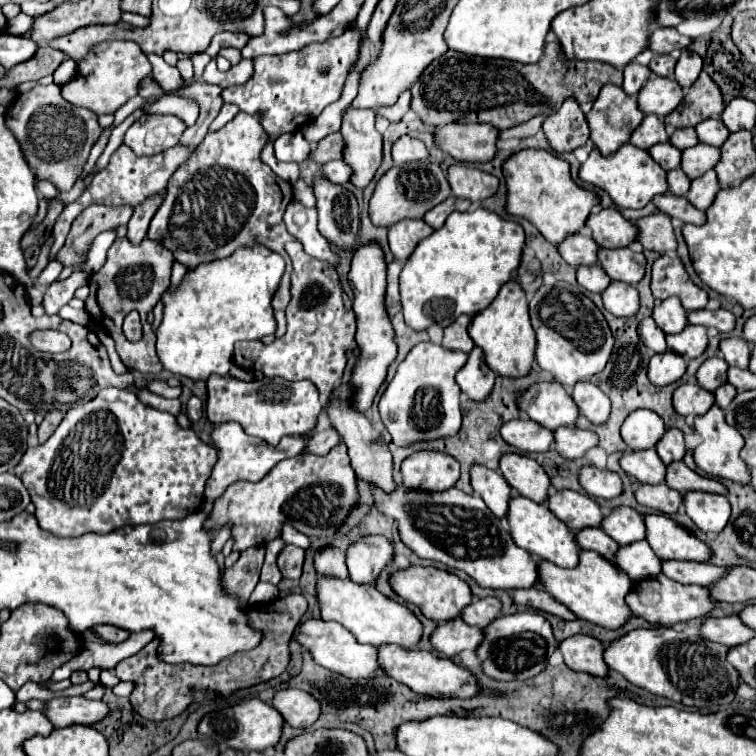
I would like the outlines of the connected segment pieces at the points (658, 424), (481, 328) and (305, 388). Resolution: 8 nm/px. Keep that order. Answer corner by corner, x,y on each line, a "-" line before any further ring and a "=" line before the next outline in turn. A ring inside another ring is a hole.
636,409
622,423
622,439
630,449
648,449
664,435
664,423
658,413
648,409
=
516,281
504,283
498,291
498,297
484,311
474,315
468,333
472,341
478,347
482,347
484,359
490,365
490,369
498,371
500,375
508,375
508,377
520,377
530,371
534,363
536,337
534,337
534,329
528,317
526,295
=
212,375
208,379
208,401
206,415
210,423
226,423
236,421
244,427
244,431
252,437
260,437
270,445
278,445
286,435
306,437
314,431
316,419
322,411
318,389
310,381
286,381
282,377
268,379
264,377
254,381
242,381
234,375

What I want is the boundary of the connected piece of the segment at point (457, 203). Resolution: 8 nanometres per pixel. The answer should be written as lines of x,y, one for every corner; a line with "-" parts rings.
448,197
444,199
442,203
438,203
436,207
432,207
422,219
434,227
434,229
440,229
446,221
446,217
452,213
452,211
468,211
470,209
470,201
468,199
456,199
456,197

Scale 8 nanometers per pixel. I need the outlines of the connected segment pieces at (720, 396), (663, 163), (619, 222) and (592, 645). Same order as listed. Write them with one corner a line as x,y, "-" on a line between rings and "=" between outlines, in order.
726,383
726,385
722,385
720,389
716,389
716,391
714,391
716,405
718,405
720,409
726,409
734,395
736,395
736,387
734,387
734,385
728,385
728,383
=
670,143
652,145
652,149
648,149
648,153
652,155
652,159
654,159
664,171
670,171
670,169
674,169
674,167
680,165
680,155
682,155
682,151
676,149
674,145
670,145
=
616,207
590,213
590,217
586,219
586,227
592,231
592,239
606,249
626,247
636,237
634,225
626,221
=
572,635
560,641
558,649
564,655
564,663
574,671
586,671
594,675
606,675
608,667
602,659
602,643
588,635

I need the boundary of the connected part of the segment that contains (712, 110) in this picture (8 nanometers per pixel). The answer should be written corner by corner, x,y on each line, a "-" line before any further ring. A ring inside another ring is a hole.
702,71
694,85
684,95
682,103
664,117
668,129
682,129
682,127
696,127
700,121
710,117
720,117
724,109
724,99
718,85

